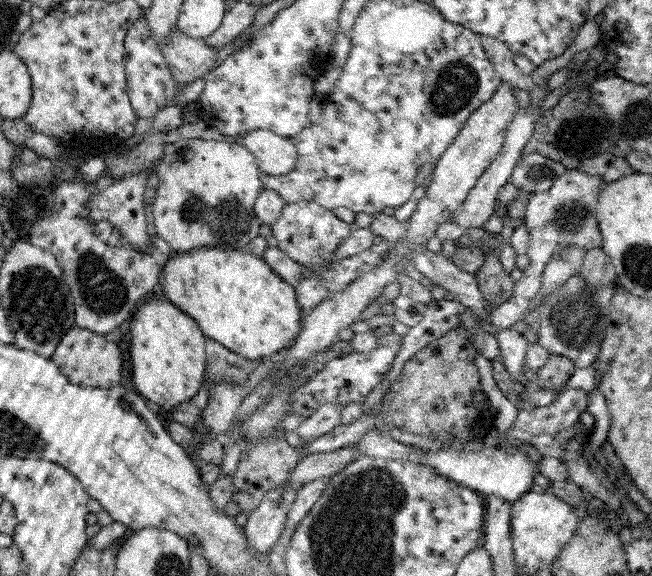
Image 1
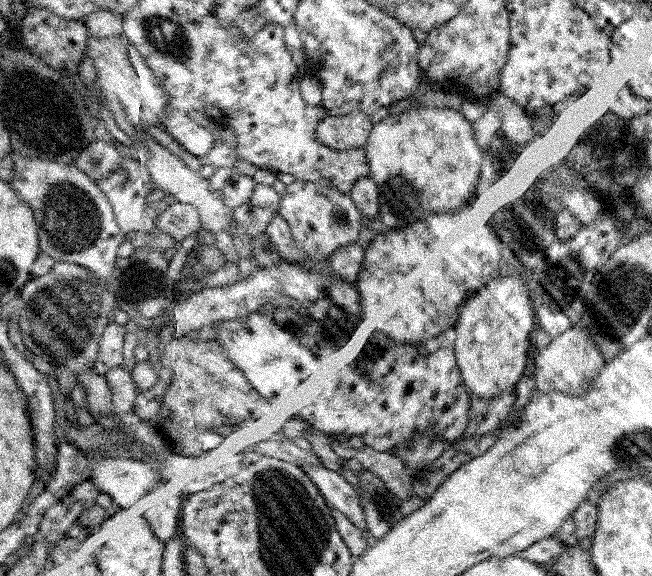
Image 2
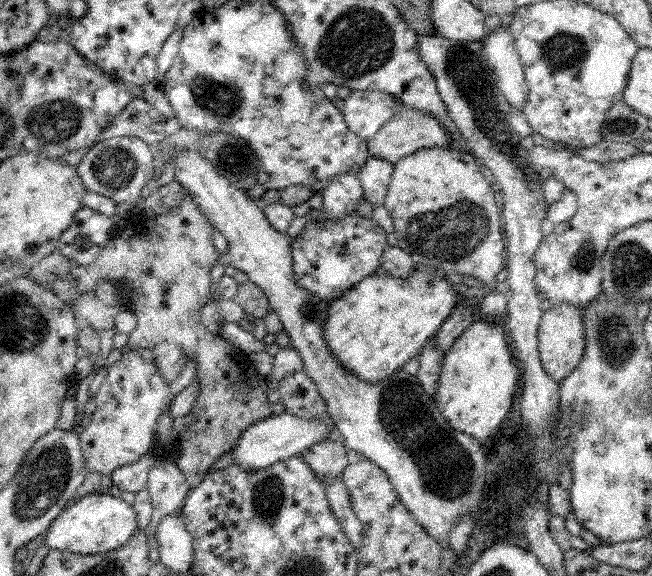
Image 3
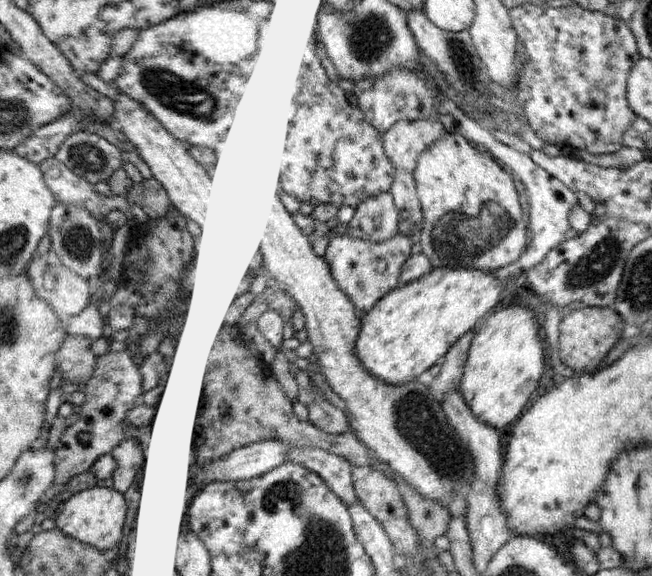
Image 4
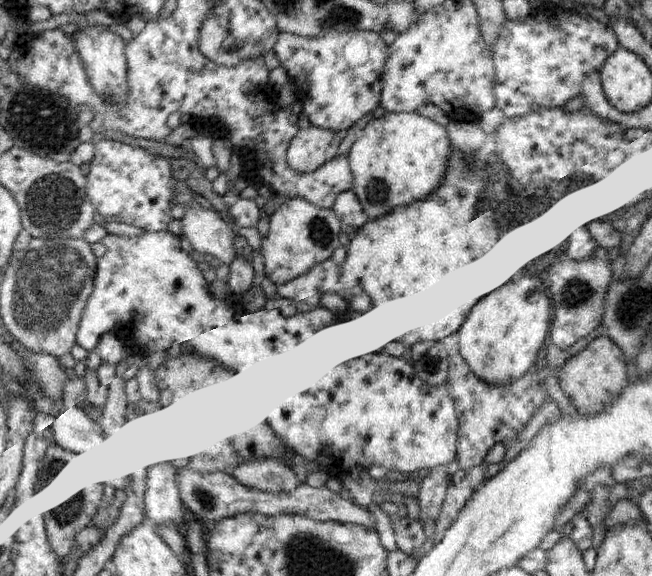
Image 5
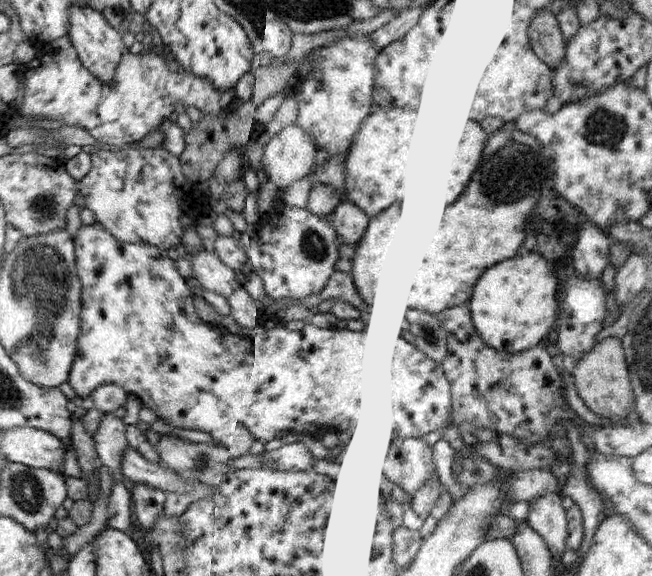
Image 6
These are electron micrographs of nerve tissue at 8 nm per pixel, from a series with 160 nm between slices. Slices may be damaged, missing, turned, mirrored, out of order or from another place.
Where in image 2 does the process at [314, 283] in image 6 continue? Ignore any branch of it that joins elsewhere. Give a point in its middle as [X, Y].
[319, 215]

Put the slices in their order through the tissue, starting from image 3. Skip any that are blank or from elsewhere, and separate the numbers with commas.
3, 4, 1, 2, 5, 6

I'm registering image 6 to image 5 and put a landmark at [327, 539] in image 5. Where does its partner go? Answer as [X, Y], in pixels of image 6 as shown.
[280, 494]

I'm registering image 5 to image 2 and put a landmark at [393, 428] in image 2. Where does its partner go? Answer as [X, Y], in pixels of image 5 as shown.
[410, 439]

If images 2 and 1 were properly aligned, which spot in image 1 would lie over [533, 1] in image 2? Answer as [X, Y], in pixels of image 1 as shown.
[104, 36]

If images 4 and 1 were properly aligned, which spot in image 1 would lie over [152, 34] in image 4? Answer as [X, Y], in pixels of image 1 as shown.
[462, 37]

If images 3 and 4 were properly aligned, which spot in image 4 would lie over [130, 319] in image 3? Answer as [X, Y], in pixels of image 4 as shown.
[119, 316]

